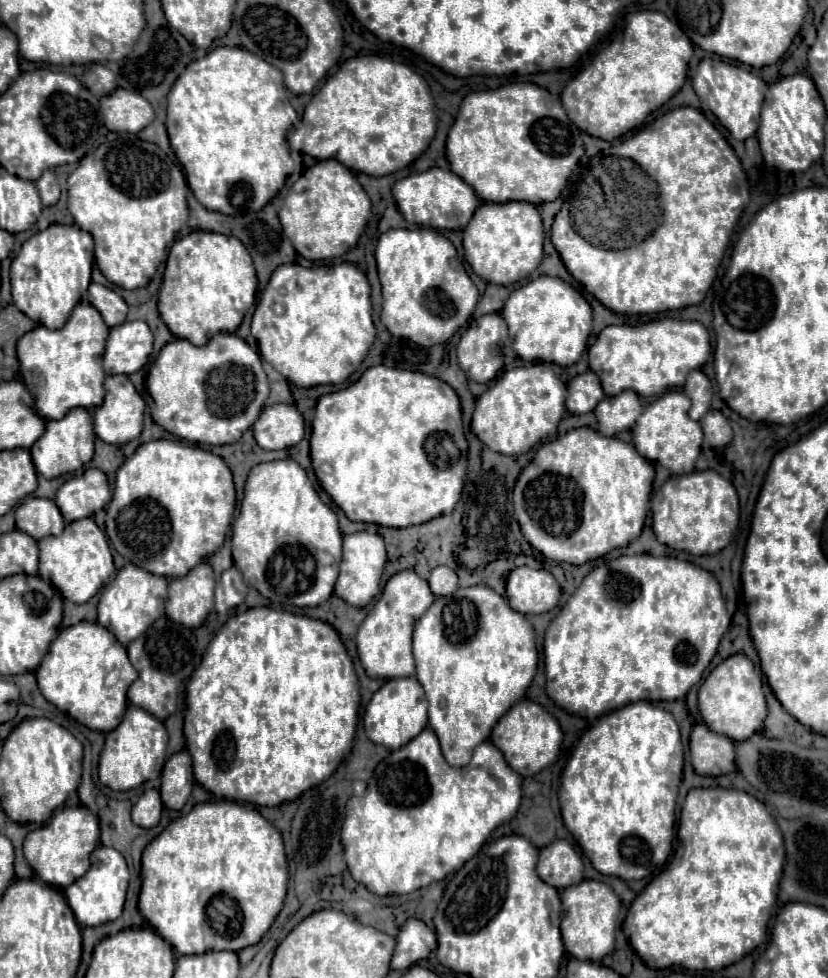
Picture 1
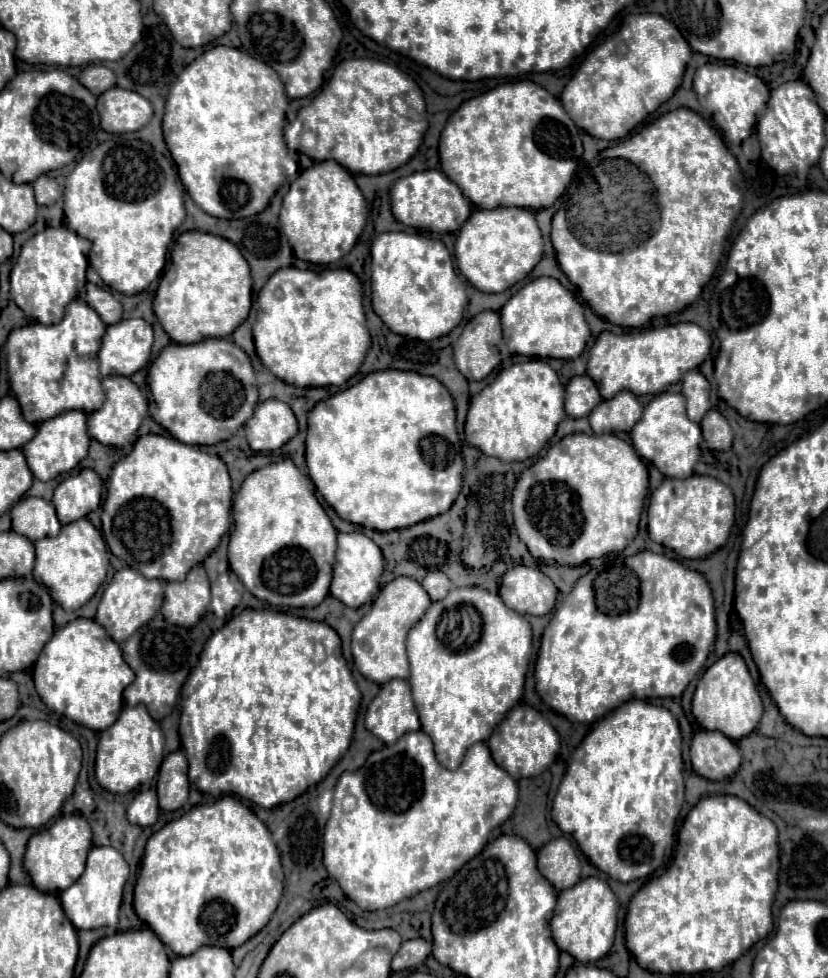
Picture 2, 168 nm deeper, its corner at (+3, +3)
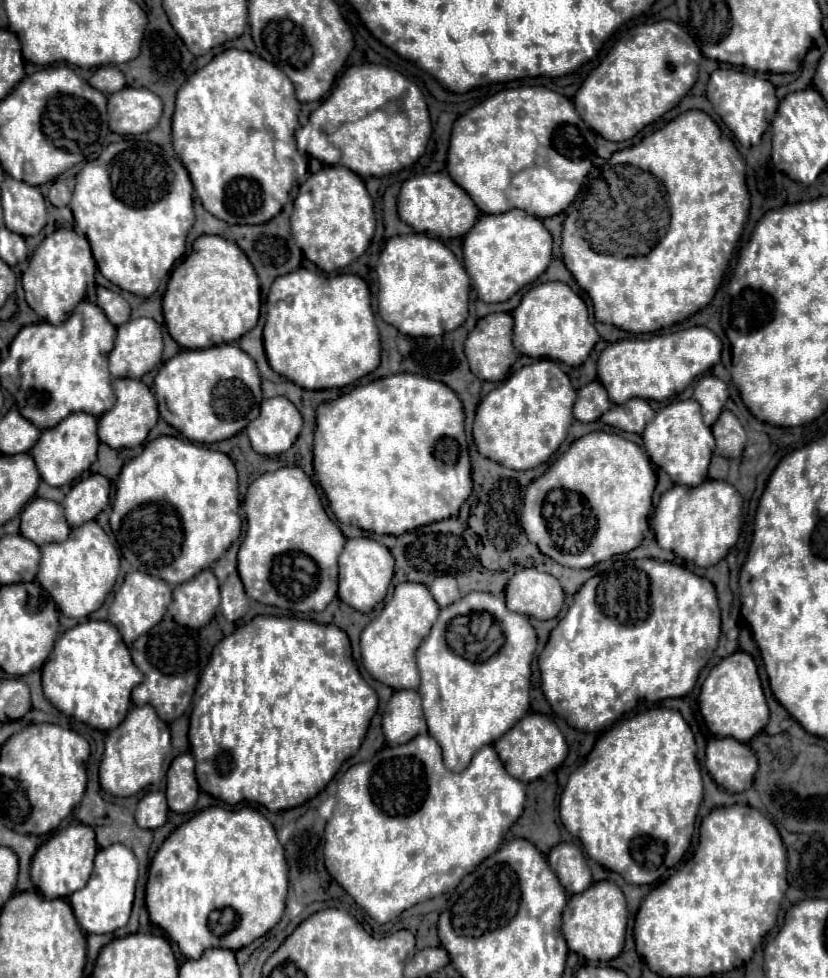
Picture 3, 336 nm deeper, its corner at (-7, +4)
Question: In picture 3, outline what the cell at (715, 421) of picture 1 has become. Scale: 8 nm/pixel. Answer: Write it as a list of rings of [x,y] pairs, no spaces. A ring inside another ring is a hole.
[[[723,411],[717,423],[711,427],[717,441],[717,455],[721,457],[739,457],[745,447],[745,429],[731,411]]]

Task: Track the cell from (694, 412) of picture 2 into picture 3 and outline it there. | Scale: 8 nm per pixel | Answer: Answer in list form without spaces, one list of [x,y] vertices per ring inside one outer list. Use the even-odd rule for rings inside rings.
[[[703,375],[695,383],[693,397],[701,405],[701,415],[703,415],[705,425],[711,427],[717,421],[727,397],[729,397],[729,393],[727,393],[727,385],[719,377]]]

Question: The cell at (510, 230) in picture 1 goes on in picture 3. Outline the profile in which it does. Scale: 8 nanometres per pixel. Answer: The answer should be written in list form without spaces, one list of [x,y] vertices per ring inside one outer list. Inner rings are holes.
[[[521,209],[501,215],[483,215],[467,233],[463,243],[463,263],[481,301],[501,303],[521,287],[535,281],[551,263],[553,239],[545,225]]]

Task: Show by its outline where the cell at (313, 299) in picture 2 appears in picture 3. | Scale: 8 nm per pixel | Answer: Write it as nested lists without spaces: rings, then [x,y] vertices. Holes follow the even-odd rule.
[[[305,267],[277,277],[267,295],[267,323],[263,329],[263,343],[273,371],[303,389],[333,389],[359,381],[379,365],[381,357],[379,329],[371,311],[367,283],[359,275],[323,275]]]

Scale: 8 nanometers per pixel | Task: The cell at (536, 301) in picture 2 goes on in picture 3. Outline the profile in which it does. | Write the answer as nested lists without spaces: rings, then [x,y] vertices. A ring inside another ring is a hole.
[[[555,281],[531,287],[511,315],[515,321],[513,345],[519,353],[529,357],[545,357],[577,367],[589,357],[591,349],[599,341],[599,333],[589,321],[585,301],[567,283]]]

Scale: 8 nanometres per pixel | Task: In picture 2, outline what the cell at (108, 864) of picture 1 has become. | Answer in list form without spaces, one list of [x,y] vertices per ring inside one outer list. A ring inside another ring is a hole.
[[[95,846],[87,856],[87,868],[81,878],[61,892],[61,902],[67,918],[71,918],[77,930],[93,930],[103,926],[117,926],[119,906],[123,898],[123,886],[129,876],[129,864],[123,854],[111,846]]]

